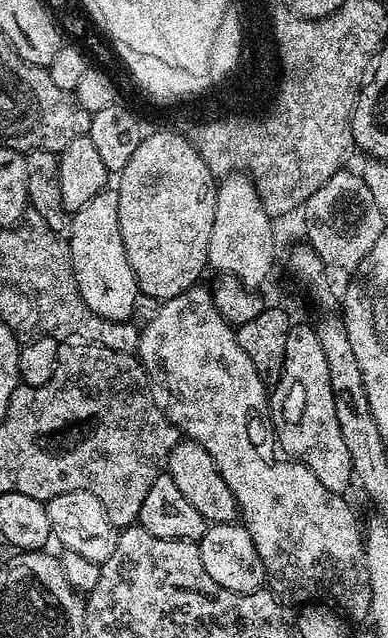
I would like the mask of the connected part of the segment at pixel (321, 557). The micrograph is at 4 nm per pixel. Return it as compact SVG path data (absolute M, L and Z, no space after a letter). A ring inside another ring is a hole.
M194 286L183 294L164 301L158 307L161 309L146 322L145 328L143 324L143 327L140 329L141 341L137 344L136 355L139 357L143 367L145 367L145 372L149 375L149 387L153 398L159 407L165 411L167 418L181 431L182 437L199 442L199 446L203 446L203 450L207 450L207 454L211 454L211 462L215 462L223 482L227 482L227 486L231 488L231 494L235 494L240 523L244 524L245 529L251 534L251 542L255 542L255 550L259 550L259 558L263 558L267 584L273 595L285 602L294 600L294 605L297 606L310 602L328 604L330 608L336 608L342 616L350 621L361 619L364 621L371 610L371 586L369 585L367 566L365 565L365 542L362 525L360 523L357 525L357 516L353 513L352 506L345 501L346 497L327 490L327 486L323 486L323 482L319 482L319 478L315 478L315 474L311 474L311 470L305 464L296 462L268 464L261 457L260 450L253 445L253 440L249 437L249 419L252 418L253 411L256 408L264 409L266 407L266 381L262 380L261 375L255 370L255 362L251 362L251 358L247 358L247 350L243 350L243 346L239 346L234 325L229 324L223 318L223 314L217 308L217 303L213 301L212 291L208 287L201 287Z

